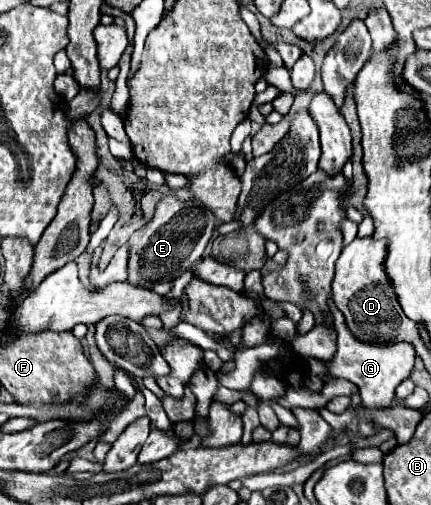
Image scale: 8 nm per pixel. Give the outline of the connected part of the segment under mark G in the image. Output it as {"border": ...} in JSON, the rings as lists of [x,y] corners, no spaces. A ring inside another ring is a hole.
{"border":[[[332,298],[329,299],[331,307],[333,307],[333,315],[335,315],[335,329],[337,329],[337,353],[331,359],[333,365],[329,365],[329,373],[349,379],[353,381],[359,391],[361,391],[361,405],[371,407],[371,409],[379,409],[379,407],[391,407],[393,399],[395,399],[395,387],[409,377],[411,369],[413,369],[413,361],[415,361],[415,347],[411,343],[365,343],[357,337],[353,337],[353,333],[349,331],[345,317],[341,315],[341,311],[333,305]]]}

